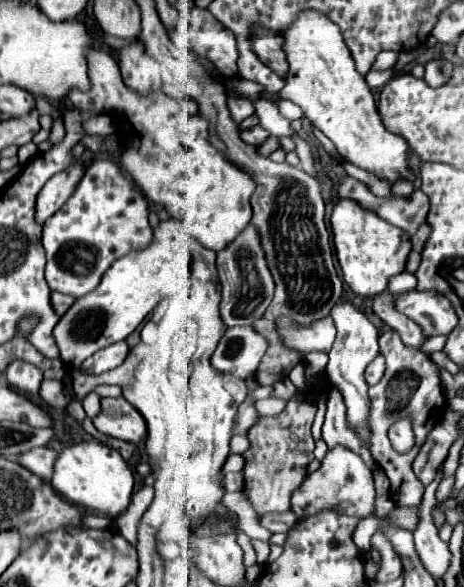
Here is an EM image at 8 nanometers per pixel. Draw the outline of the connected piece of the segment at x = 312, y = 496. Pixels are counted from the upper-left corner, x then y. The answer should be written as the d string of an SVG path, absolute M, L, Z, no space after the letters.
M337 445L327 451L321 461L321 467L315 473L309 473L301 487L293 493L291 509L299 519L313 517L323 509L331 509L339 515L349 515L355 519L371 517L375 513L375 487L371 469L357 453L343 445Z

